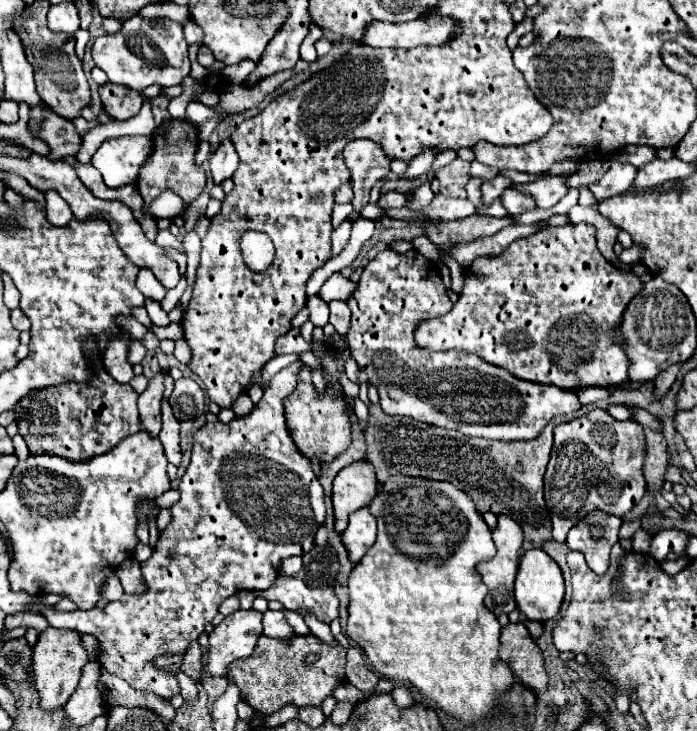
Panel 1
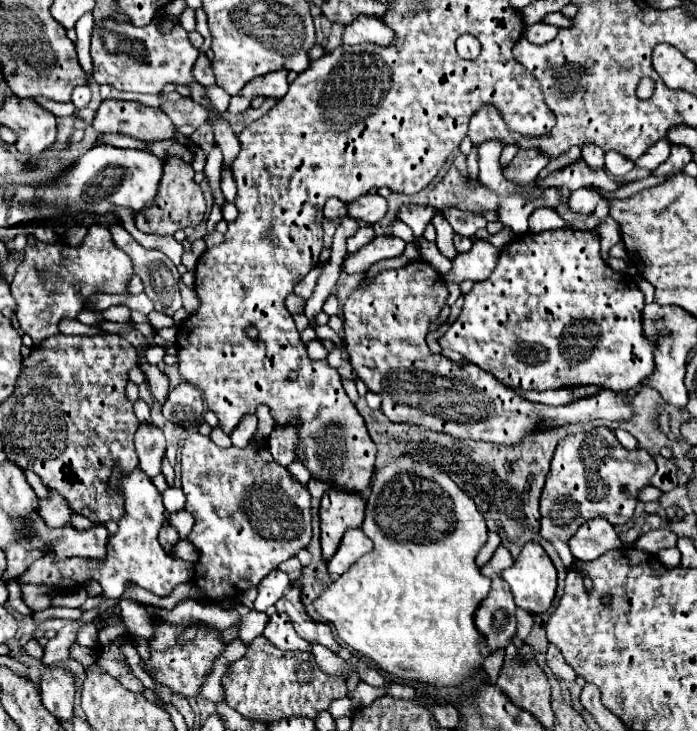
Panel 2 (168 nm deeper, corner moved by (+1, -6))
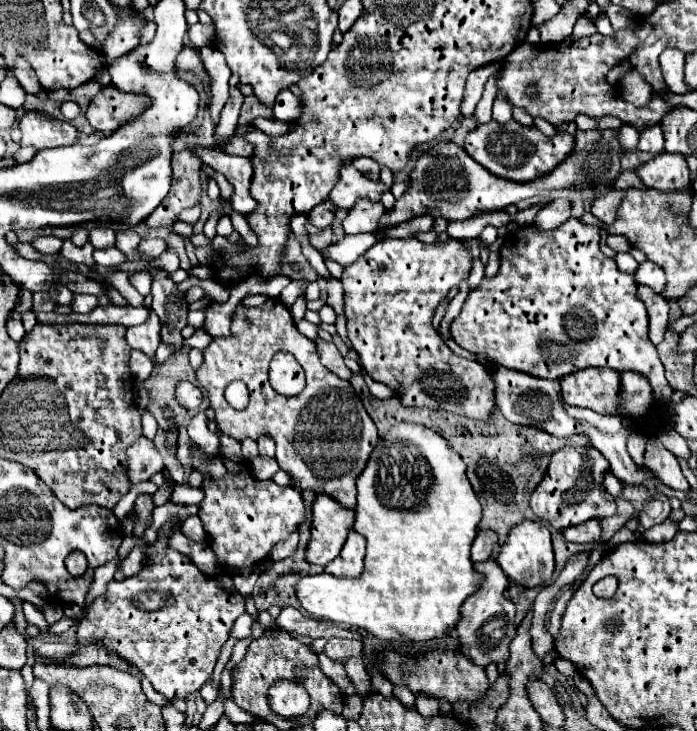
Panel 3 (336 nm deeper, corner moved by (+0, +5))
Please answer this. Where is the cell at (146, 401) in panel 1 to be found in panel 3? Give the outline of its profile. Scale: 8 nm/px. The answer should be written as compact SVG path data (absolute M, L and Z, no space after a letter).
M146 437L136 439L132 443L132 447L128 449L128 459L126 459L128 481L132 485L142 483L142 481L148 481L154 473L158 473L162 469L164 469L162 455L154 447L154 443L148 441Z

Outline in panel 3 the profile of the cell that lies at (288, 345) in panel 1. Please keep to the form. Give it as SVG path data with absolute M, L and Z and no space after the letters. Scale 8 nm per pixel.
M292 281L282 293L280 293L280 301L286 305L286 307L290 307L294 301L296 301L296 297L300 295L300 289L302 287L306 287L308 285L308 281Z

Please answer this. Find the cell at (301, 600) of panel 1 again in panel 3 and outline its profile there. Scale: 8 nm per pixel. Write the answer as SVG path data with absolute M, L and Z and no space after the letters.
M330 639L324 647L324 655L334 661L346 663L350 657L362 655L362 641L348 641L348 639Z

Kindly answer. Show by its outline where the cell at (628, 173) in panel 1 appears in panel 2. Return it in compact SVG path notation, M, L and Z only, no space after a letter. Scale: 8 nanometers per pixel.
M579 188L579 190L575 190L571 194L569 210L579 212L583 216L589 216L595 210L595 206L597 206L599 200L603 200L603 196L599 194L599 190L595 190L595 188Z

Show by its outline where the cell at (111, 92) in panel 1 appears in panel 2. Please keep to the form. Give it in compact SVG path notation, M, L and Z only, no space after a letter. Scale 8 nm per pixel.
M103 100L95 114L93 128L99 134L125 134L139 142L159 142L167 138L187 142L185 136L175 134L173 122L159 108L147 108L129 100Z

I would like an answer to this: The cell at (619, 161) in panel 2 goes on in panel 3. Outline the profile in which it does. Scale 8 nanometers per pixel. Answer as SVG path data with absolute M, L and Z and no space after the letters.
M622 125L618 131L620 131L620 145L624 145L624 151L636 149L636 145L638 145L638 131L632 125Z

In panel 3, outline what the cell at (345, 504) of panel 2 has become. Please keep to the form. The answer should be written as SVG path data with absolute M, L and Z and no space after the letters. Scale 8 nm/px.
M316 497L312 503L312 535L306 547L306 561L310 565L326 567L340 555L348 531L352 529L352 521L352 509L340 509L340 505L328 501L328 497Z

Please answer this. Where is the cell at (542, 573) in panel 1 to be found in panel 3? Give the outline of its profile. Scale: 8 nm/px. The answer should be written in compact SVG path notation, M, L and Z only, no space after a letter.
M522 521L516 527L512 527L508 539L504 541L504 545L496 555L496 563L510 579L514 579L518 585L526 589L544 583L554 571L554 553L552 553L548 527L540 521Z

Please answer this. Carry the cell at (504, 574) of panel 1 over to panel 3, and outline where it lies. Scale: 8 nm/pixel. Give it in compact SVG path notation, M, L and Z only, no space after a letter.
M488 559L484 563L474 563L474 569L484 577L484 581L478 591L462 603L462 617L456 623L456 637L466 651L466 657L474 661L474 665L486 669L490 663L498 665L508 661L508 645L516 633L514 603L508 597L508 577L500 567L496 567L496 561Z

